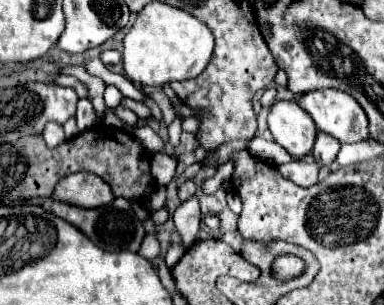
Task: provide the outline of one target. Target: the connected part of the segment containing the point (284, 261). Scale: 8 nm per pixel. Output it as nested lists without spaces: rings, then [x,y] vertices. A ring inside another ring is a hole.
[[[279,255],[271,265],[271,273],[279,281],[295,279],[295,277],[303,275],[303,271],[305,271],[305,261],[301,257],[295,257],[295,255]]]

